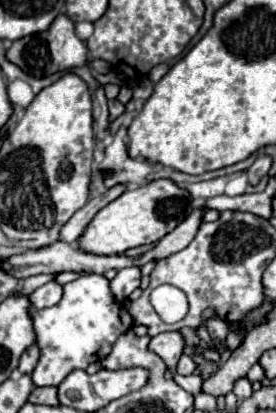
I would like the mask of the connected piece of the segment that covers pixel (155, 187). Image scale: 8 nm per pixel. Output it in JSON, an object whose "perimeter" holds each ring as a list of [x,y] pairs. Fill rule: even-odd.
{"perimeter":[[[154,180],[140,188],[130,188],[108,206],[104,206],[86,226],[78,240],[78,248],[88,254],[124,254],[128,248],[156,242],[172,232],[190,210],[190,194],[178,188],[172,180]]]}

